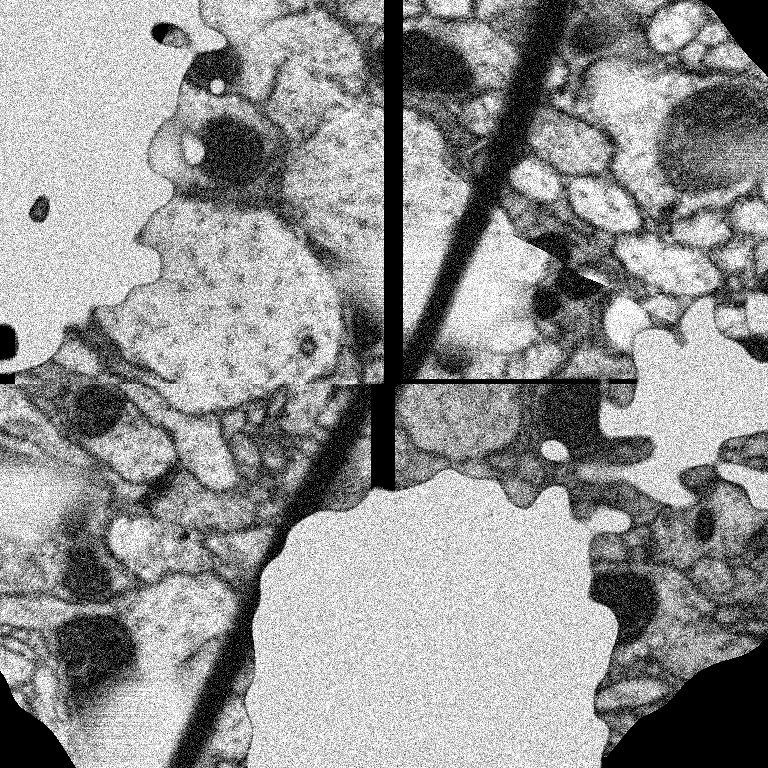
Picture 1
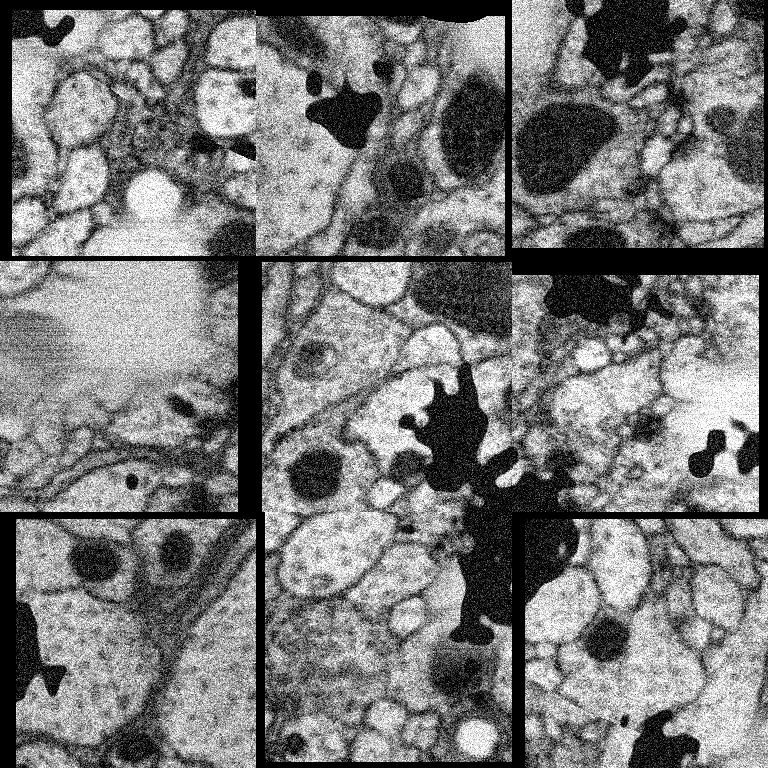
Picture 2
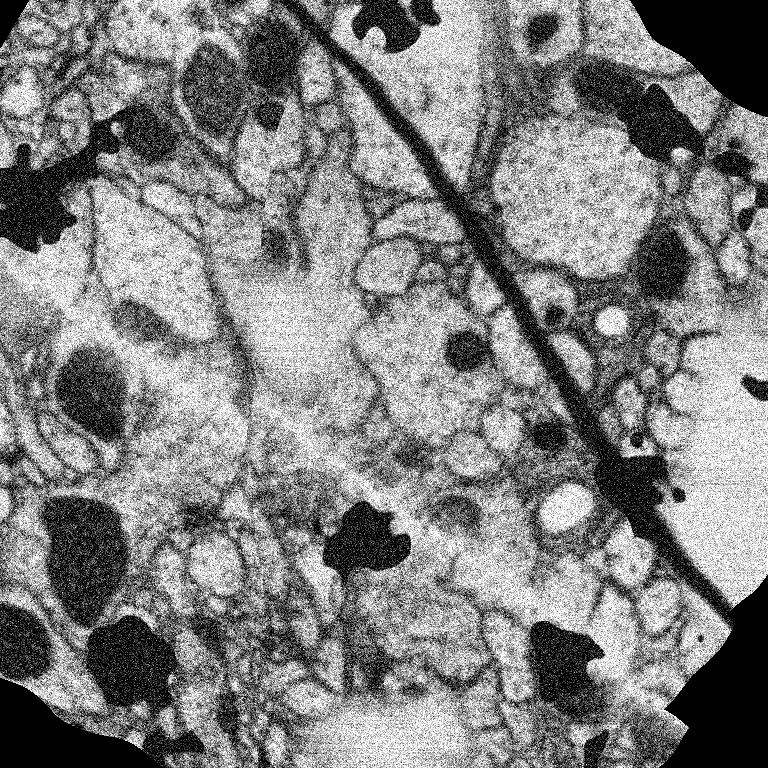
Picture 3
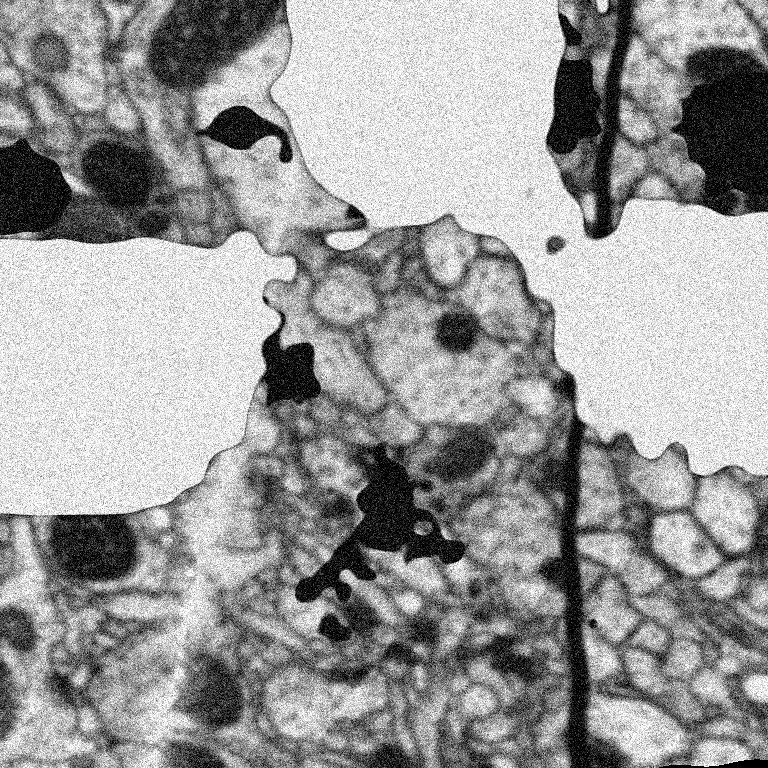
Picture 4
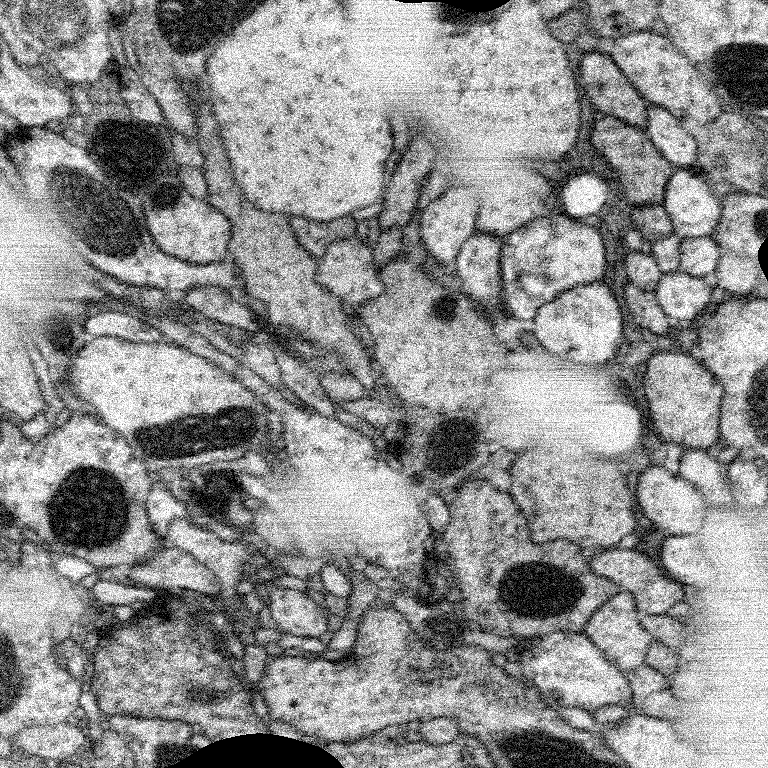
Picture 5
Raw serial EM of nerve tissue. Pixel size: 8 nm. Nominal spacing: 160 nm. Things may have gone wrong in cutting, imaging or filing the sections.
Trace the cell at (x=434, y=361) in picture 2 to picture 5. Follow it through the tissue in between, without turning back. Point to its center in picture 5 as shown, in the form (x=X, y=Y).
(x=108, y=323)

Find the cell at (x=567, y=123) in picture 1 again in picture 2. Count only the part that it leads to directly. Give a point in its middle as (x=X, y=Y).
(x=83, y=106)

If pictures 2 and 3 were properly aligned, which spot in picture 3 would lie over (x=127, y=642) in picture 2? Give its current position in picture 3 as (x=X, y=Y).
(x=521, y=157)

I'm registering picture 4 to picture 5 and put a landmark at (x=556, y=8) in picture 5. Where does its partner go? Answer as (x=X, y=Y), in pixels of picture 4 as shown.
(x=565, y=9)

